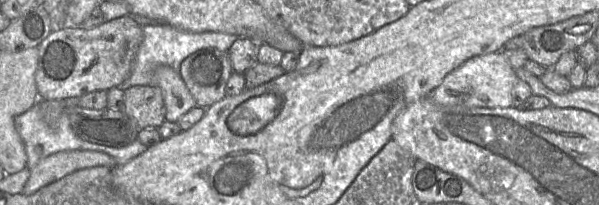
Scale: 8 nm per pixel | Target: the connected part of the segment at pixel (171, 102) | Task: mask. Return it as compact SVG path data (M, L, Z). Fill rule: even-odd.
M160 65L155 69L152 85L158 86L162 91L166 106L165 120L169 122L178 121L197 106L179 71L169 66Z

